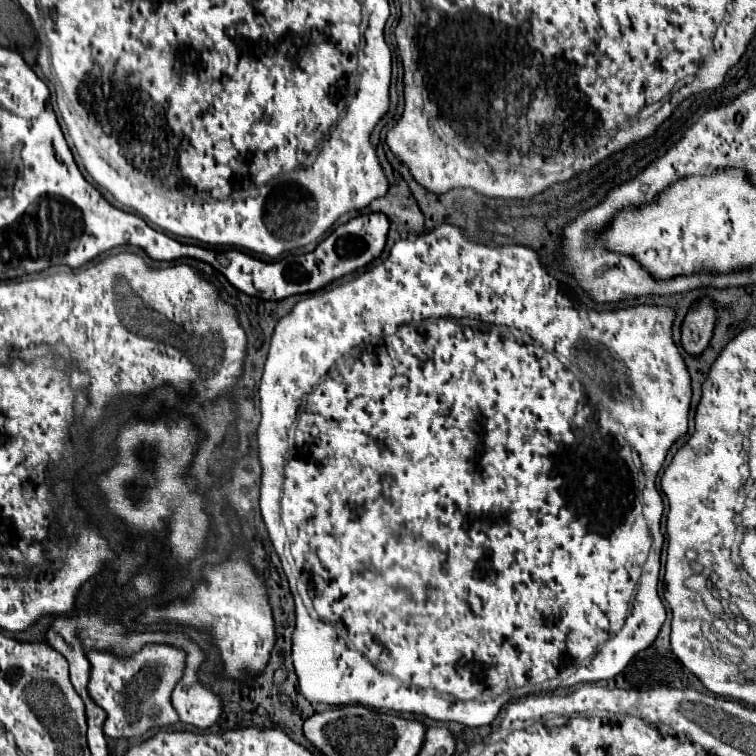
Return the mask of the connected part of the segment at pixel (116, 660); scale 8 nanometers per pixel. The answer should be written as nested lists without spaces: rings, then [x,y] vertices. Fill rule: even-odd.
[[[150,643],[132,655],[102,653],[88,647],[84,647],[84,653],[90,661],[88,693],[92,701],[106,713],[102,725],[106,737],[138,739],[154,727],[168,727],[178,721],[178,713],[172,707],[170,695],[184,675],[184,649],[174,645]]]

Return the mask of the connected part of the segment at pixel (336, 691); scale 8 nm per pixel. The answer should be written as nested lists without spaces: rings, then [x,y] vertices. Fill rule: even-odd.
[[[438,225],[436,229],[420,235],[420,237],[414,237],[414,239],[402,239],[398,243],[394,243],[394,247],[390,249],[390,255],[388,259],[384,259],[382,263],[374,265],[372,269],[368,269],[366,273],[362,273],[360,277],[344,283],[344,285],[338,285],[330,291],[324,291],[324,293],[314,293],[302,301],[298,301],[292,309],[292,313],[288,313],[286,317],[282,317],[274,329],[274,335],[272,335],[272,341],[270,341],[270,351],[268,351],[268,359],[266,359],[266,367],[264,367],[264,375],[262,375],[262,381],[260,381],[260,413],[262,413],[262,421],[260,421],[260,427],[258,427],[258,451],[260,451],[260,463],[262,463],[262,487],[260,487],[260,509],[262,509],[262,519],[266,523],[266,529],[270,533],[270,539],[272,539],[272,545],[282,561],[282,567],[284,567],[284,573],[288,577],[288,583],[290,583],[290,591],[294,595],[295,604],[295,617],[296,617],[296,629],[294,629],[294,639],[292,639],[292,659],[294,659],[294,669],[296,669],[296,675],[298,675],[298,683],[300,683],[300,691],[302,695],[310,701],[310,703],[326,703],[326,705],[350,705],[350,703],[360,703],[360,705],[368,705],[368,707],[374,707],[374,709],[390,709],[390,711],[408,711],[408,713],[418,713],[418,715],[426,715],[430,719],[436,719],[436,721],[458,721],[458,723],[464,723],[468,727],[482,727],[482,725],[490,725],[498,711],[502,709],[502,705],[506,705],[510,699],[494,699],[494,697],[500,697],[500,693],[516,693],[514,689],[532,689],[532,687],[542,687],[544,683],[550,683],[552,679],[556,679],[566,667],[572,667],[572,665],[580,666],[578,671],[568,677],[566,681],[566,687],[570,685],[578,685],[578,683],[594,683],[594,681],[604,681],[604,679],[612,679],[616,677],[618,673],[624,671],[624,667],[630,663],[630,659],[638,653],[638,651],[644,651],[648,649],[664,619],[666,619],[666,609],[664,609],[664,603],[662,599],[658,597],[656,593],[656,583],[658,583],[658,571],[660,571],[660,549],[662,549],[662,543],[664,543],[664,537],[660,533],[660,517],[662,517],[662,497],[660,493],[656,491],[656,473],[662,469],[662,463],[670,451],[670,447],[686,433],[688,429],[688,409],[690,409],[690,399],[692,399],[692,389],[690,389],[690,375],[688,375],[688,369],[684,365],[684,359],[678,351],[678,347],[674,345],[672,341],[672,321],[674,321],[674,309],[668,309],[668,307],[650,307],[650,305],[638,305],[638,307],[628,307],[628,309],[614,309],[614,311],[592,311],[588,309],[586,305],[580,305],[578,301],[574,301],[572,297],[566,297],[562,293],[562,285],[558,283],[558,279],[554,279],[552,275],[548,275],[544,271],[544,267],[540,265],[538,261],[538,255],[536,251],[528,249],[528,247],[522,247],[522,245],[504,245],[504,247],[488,247],[488,245],[476,245],[472,241],[468,241],[464,237],[464,233],[458,229],[458,227],[452,227],[452,225]],[[509,327],[514,327],[514,335],[509,333]],[[598,391],[604,392],[603,403],[604,409],[607,411],[609,417],[605,424],[598,422],[596,417],[596,411],[588,405],[588,401],[593,401],[595,394]],[[632,399],[638,399],[638,409],[634,407]],[[298,415],[298,429],[294,433],[294,451],[290,455],[286,455],[290,461],[298,459],[298,461],[304,461],[304,463],[290,463],[286,461],[286,467],[284,467],[284,437],[288,437],[288,429],[292,427],[294,419]],[[625,457],[639,457],[641,463],[641,470],[646,475],[646,484],[644,487],[644,503],[638,495],[638,489],[634,485],[634,479],[630,475],[630,469],[628,469],[628,463],[625,461]],[[612,487],[620,487],[620,493],[616,489],[616,503],[618,507],[614,507],[614,511],[606,513],[608,509],[608,495],[612,495]]]

